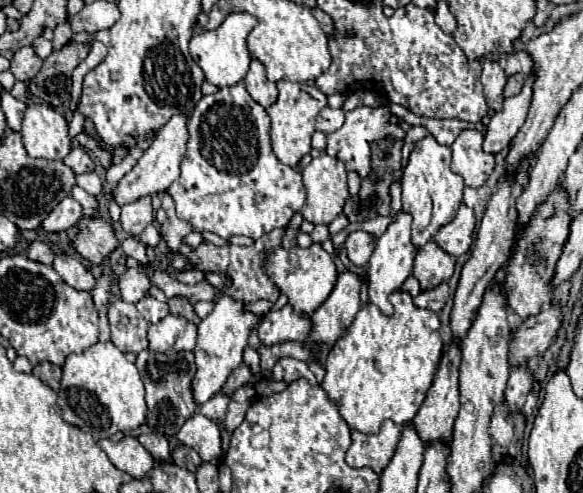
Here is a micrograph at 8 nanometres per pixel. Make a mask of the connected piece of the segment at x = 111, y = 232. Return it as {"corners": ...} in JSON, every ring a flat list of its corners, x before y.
{"corners":[[75,186,71,196,83,206,83,218,79,222,77,236,73,238,71,246,73,250,89,260,93,266,101,266,109,254,121,246,115,228,111,222,107,222,97,214,97,198,87,194,83,188]]}

